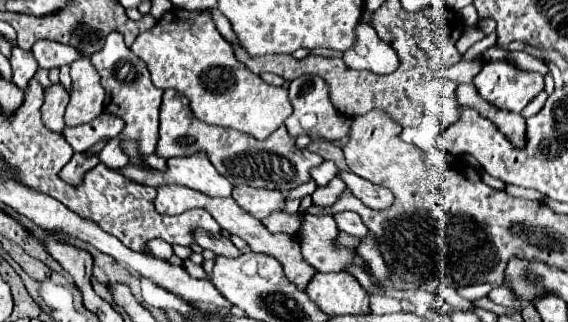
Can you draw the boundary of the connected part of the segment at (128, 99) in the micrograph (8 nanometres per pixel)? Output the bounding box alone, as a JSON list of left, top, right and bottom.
[90,33,164,169]

